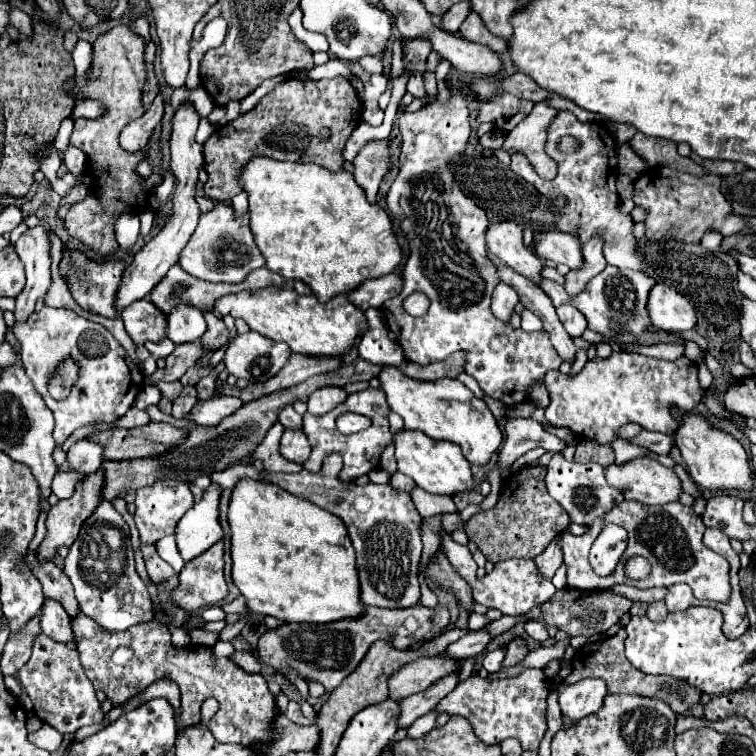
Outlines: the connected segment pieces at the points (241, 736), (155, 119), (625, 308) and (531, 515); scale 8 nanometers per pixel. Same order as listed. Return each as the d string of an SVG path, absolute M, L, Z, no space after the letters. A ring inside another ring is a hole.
M81 614L71 624L79 660L87 678L95 690L103 690L115 706L125 704L153 682L171 678L181 692L181 714L175 716L177 728L201 724L201 704L207 698L215 698L219 702L219 710L211 716L207 728L219 742L233 742L241 746L259 744L263 748L273 742L273 722L277 720L279 710L275 696L269 692L261 674L245 672L231 658L215 658L213 650L207 646L173 648L171 633L161 622L135 624L125 632L109 632L95 620ZM117 650L125 650L127 654L121 654L121 658Z
M157 96L157 98L153 100L151 108L149 108L141 118L129 122L129 124L123 128L123 132L121 132L121 136L119 136L119 144L121 144L123 150L127 150L127 152L141 152L141 150L145 150L147 140L149 140L153 128L155 128L155 126L161 122L161 118L163 118L163 106L165 106L163 98Z
M607 266L601 274L597 274L589 284L583 288L579 296L575 296L573 304L579 312L587 318L589 330L595 330L603 336L603 342L609 344L631 344L631 346L653 346L653 344L675 344L685 342L681 334L657 330L649 332L651 318L647 312L647 296L649 290L655 286L655 280L643 272L625 270L621 272L615 266Z
M525 466L517 472L511 472L503 480L497 504L485 512L471 516L465 522L465 532L469 540L483 552L483 556L489 562L497 564L511 556L535 558L545 550L549 540L553 540L557 532L567 530L569 524L569 514L549 496L545 488L545 468Z

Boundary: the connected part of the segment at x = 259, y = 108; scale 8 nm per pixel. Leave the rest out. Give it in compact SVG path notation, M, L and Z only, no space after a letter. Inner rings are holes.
M337 76L333 80L299 80L291 78L267 94L251 112L241 114L237 120L221 126L203 146L205 170L209 180L205 182L205 194L215 202L229 202L237 196L243 186L239 182L241 168L251 160L251 156L267 156L273 160L289 162L313 162L329 170L343 170L341 150L351 136L353 128L361 118L361 102L351 88L349 80ZM321 128L331 130L327 142L319 140Z

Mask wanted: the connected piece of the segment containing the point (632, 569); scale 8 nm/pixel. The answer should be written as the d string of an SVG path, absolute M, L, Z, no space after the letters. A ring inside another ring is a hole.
M637 556L637 558L633 558L633 560L627 562L627 572L629 572L629 576L633 576L633 578L645 578L645 576L649 574L649 566L645 564L645 560L641 560L641 558Z

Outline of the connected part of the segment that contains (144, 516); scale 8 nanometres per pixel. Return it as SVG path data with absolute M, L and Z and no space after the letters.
M159 480L153 486L137 488L135 494L137 494L135 496L135 506L137 506L135 524L139 530L139 540L143 544L155 544L163 536L173 534L181 516L193 506L193 494L189 486L181 480Z

